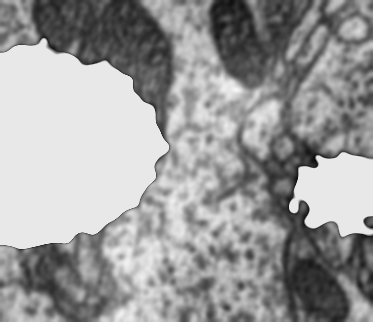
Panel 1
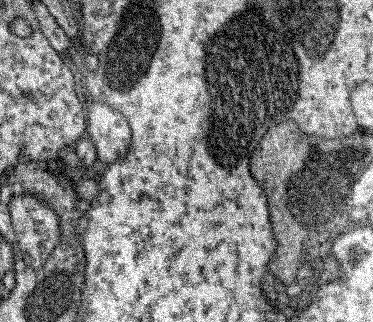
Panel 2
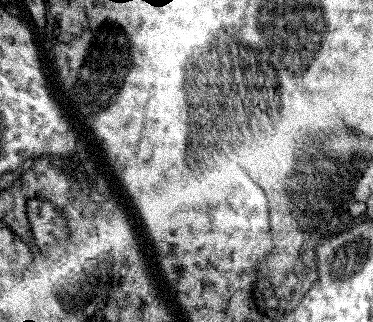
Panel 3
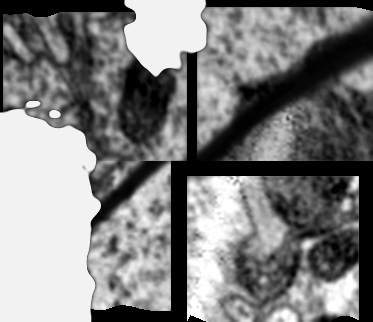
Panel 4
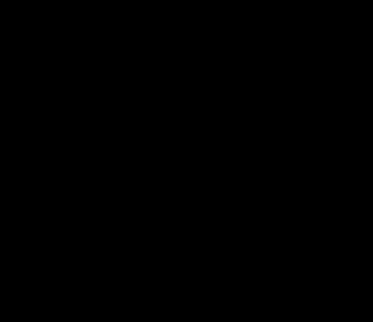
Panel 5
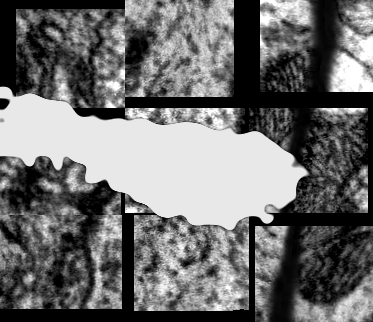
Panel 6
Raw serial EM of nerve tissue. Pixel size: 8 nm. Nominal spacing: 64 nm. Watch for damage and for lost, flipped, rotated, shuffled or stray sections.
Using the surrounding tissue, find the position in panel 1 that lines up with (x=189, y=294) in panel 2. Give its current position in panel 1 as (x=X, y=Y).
(x=183, y=294)

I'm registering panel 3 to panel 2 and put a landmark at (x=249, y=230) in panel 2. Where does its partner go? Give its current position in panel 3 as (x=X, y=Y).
(x=244, y=232)

